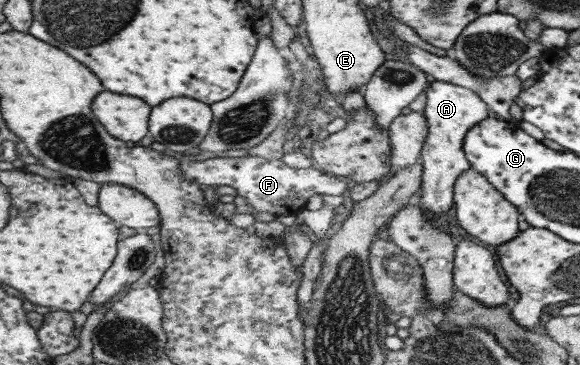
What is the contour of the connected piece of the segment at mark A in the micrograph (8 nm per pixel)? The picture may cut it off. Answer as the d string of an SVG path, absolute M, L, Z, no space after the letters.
M430 80L425 87L426 105L422 115L426 120L426 139L419 155L421 161L421 187L418 205L432 213L432 219L446 213L453 203L453 185L462 173L470 169L462 150L466 131L490 116L489 109L473 91L443 81Z

